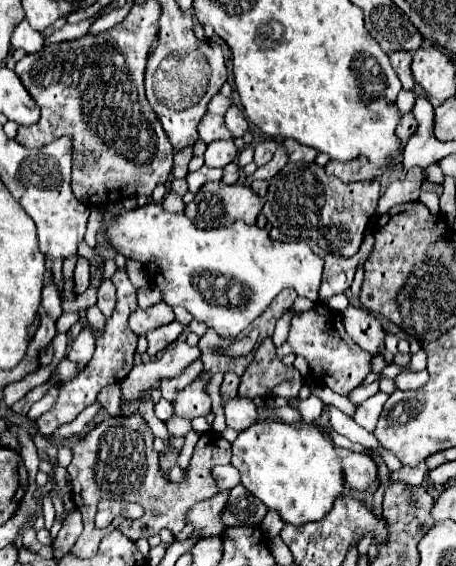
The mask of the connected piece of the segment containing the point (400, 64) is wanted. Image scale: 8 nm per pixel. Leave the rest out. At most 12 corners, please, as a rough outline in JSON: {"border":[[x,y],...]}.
{"border":[[408,51],[390,53],[404,89],[414,87]]}

